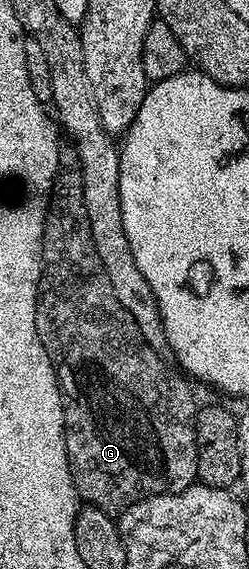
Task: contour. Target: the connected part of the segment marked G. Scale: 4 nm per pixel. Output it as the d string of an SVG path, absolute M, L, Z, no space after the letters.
M77 168L62 169L53 179L53 193L49 199L49 209L45 211L45 231L41 237L41 284L37 288L35 324L39 332L39 340L49 357L52 358L53 367L57 369L57 383L61 386L61 396L65 400L65 447L69 457L69 470L73 473L73 486L88 505L98 506L101 510L117 512L156 494L178 494L198 481L197 412L199 402L193 399L193 390L188 386L190 383L172 365L169 367L157 355L160 353L150 346L143 332L139 332L139 324L135 324L131 312L127 312L127 308L119 304L119 296L115 296L115 288L111 288L111 280L107 280L107 268L103 268L103 260L99 260L99 252L95 252L95 240L91 240L91 224L87 220L87 208L83 200L83 176Z

